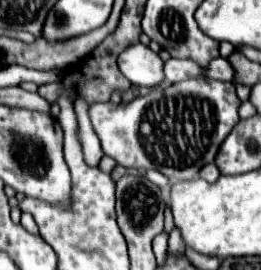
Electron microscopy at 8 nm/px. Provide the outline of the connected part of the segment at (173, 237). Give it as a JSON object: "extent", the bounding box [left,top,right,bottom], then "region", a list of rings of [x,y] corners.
{"extent":[168,226,184,254],"region":[[[174,226],[174,230],[170,232],[168,250],[170,250],[172,254],[184,254],[184,244],[182,244],[182,238],[180,238],[180,232],[178,232],[178,228],[176,228],[176,226]]]}

